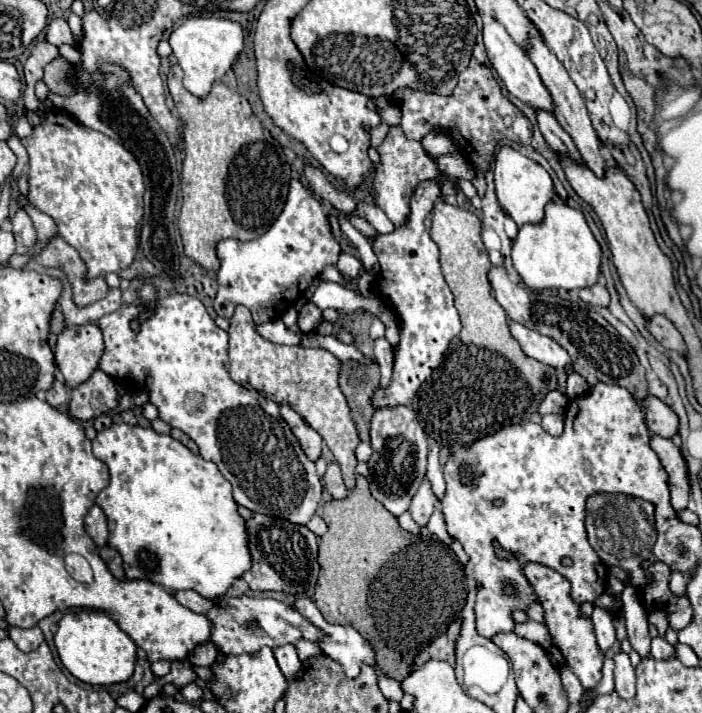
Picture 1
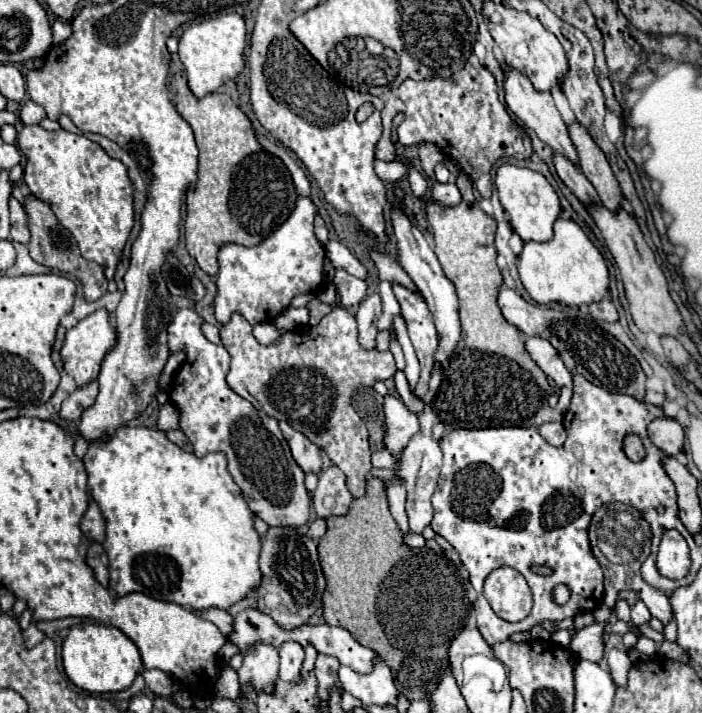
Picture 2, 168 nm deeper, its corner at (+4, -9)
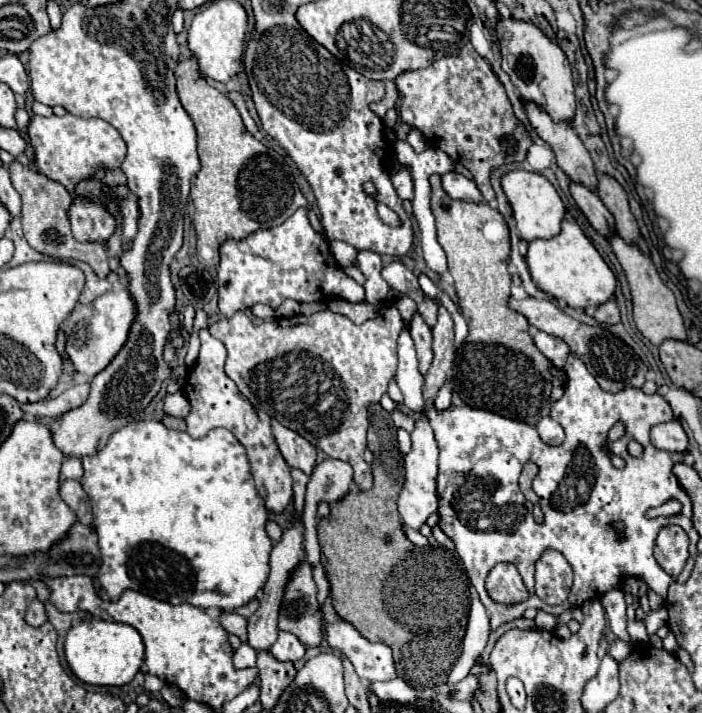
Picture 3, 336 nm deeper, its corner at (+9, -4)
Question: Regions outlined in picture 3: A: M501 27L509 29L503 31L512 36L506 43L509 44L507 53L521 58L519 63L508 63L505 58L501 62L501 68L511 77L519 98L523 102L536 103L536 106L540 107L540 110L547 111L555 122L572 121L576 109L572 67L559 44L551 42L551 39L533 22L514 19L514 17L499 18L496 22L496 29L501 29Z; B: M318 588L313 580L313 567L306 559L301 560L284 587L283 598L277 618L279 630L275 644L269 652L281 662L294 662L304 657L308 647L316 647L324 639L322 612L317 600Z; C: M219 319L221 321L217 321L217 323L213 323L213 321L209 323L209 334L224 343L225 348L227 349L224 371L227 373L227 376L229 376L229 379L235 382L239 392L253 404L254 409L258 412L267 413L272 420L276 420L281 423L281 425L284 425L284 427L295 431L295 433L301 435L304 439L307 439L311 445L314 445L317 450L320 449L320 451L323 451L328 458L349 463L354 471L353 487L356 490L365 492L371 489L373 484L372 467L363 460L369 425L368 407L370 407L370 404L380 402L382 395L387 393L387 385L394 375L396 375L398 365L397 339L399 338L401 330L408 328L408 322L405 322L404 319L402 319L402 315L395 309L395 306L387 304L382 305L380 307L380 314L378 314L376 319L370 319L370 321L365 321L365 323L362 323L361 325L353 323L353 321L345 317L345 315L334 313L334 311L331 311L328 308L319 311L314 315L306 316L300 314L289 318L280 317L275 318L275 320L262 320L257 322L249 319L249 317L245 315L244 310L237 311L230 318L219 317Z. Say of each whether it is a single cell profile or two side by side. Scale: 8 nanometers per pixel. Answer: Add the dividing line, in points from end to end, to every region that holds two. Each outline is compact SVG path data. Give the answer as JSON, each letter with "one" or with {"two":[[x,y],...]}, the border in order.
{"A":"one","B":{"two":[[279,630],[291,632],[306,647]]},"C":"one"}

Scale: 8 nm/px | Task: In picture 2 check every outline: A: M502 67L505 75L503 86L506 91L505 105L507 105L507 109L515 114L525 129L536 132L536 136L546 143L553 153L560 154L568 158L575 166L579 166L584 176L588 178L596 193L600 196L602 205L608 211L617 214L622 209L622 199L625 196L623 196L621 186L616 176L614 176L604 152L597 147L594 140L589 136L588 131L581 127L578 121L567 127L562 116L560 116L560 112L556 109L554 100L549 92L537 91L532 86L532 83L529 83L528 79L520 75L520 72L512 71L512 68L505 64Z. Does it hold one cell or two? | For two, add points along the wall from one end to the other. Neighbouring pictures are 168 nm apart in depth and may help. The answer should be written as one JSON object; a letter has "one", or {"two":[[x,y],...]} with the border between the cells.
{"A":{"two":[[568,127],[570,139],[575,145],[579,165]]}}

